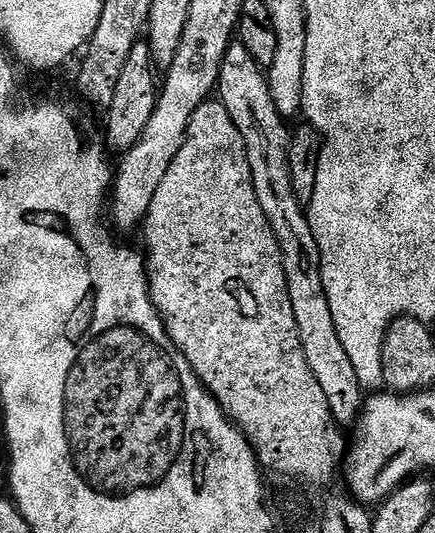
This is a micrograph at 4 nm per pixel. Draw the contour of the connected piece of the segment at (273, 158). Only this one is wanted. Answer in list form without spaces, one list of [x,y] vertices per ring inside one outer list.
[[[239,43],[229,46],[225,62],[221,65],[216,92],[221,105],[227,107],[227,115],[231,115],[235,127],[239,127],[239,135],[243,135],[255,195],[279,243],[283,271],[287,275],[287,291],[291,295],[291,307],[295,311],[295,324],[299,327],[303,355],[307,355],[307,367],[311,367],[311,375],[319,379],[319,388],[325,392],[331,415],[337,424],[342,427],[352,426],[361,415],[363,390],[359,375],[355,375],[355,367],[351,367],[351,359],[339,340],[339,331],[335,331],[331,303],[327,303],[327,291],[323,291],[319,243],[315,243],[306,210],[299,199],[295,199],[295,191],[291,187],[291,129],[285,126],[288,125],[286,118],[275,107],[275,99],[271,99],[266,70],[253,62],[247,55],[247,47]]]

